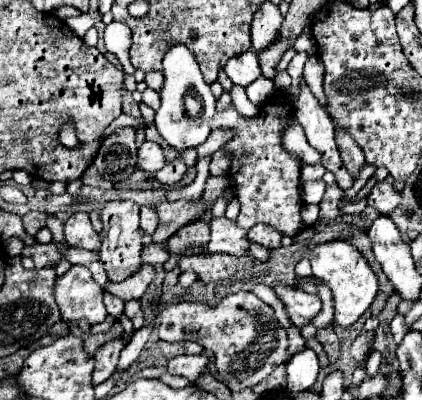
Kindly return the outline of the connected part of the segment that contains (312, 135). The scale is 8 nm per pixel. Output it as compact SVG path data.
M304 78L300 80L300 94L294 102L294 118L302 124L306 138L312 148L316 148L322 154L322 166L330 170L336 176L336 182L342 190L352 187L354 178L344 168L338 146L334 142L334 124L328 118L324 106L318 102L318 98L310 92Z

